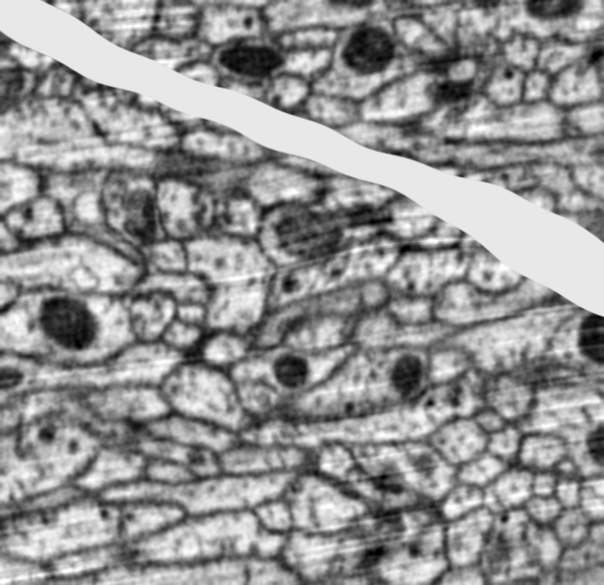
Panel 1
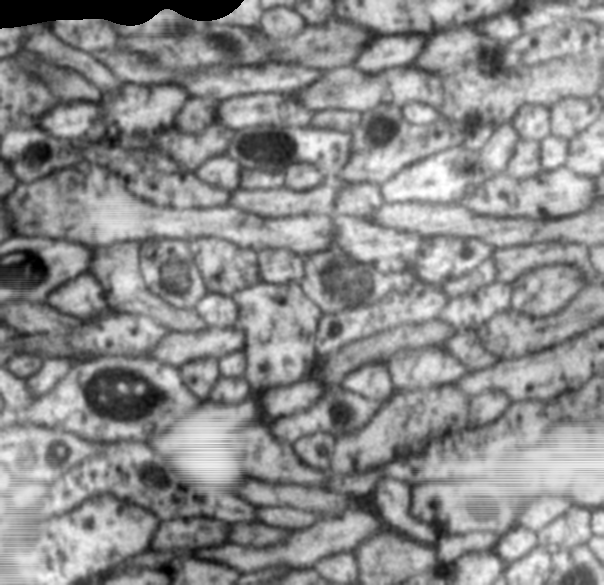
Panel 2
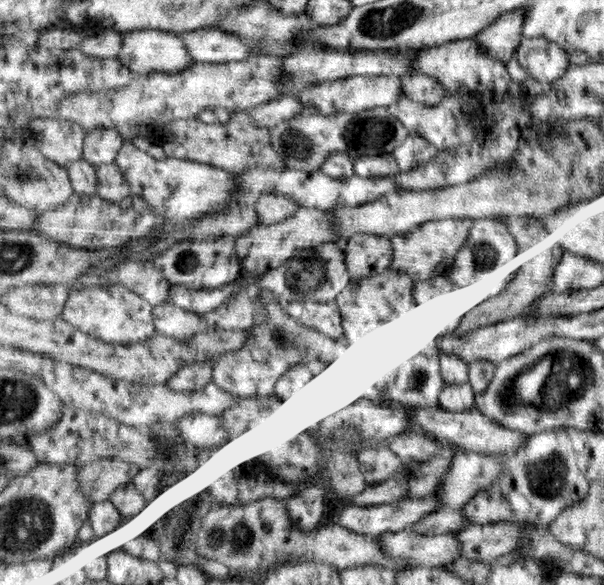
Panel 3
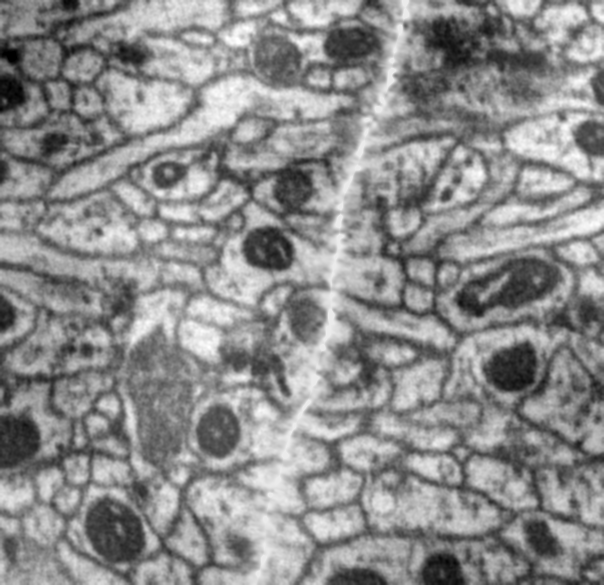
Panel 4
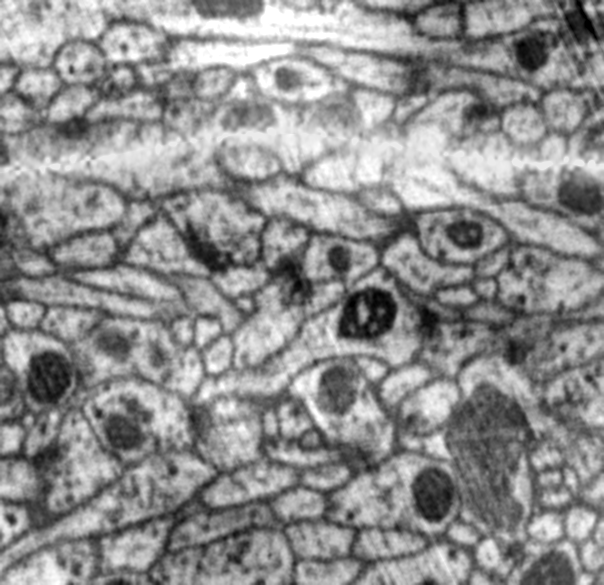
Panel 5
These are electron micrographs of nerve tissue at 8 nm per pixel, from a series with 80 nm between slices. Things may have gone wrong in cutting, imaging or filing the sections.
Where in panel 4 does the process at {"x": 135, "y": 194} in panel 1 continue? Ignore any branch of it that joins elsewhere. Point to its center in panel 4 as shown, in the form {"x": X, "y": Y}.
{"x": 460, "y": 184}

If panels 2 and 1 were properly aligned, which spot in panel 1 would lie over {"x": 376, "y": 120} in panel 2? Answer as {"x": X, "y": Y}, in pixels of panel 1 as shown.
{"x": 365, "y": 38}

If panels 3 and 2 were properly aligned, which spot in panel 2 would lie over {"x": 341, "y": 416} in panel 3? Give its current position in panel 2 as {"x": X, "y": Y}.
{"x": 345, "y": 394}

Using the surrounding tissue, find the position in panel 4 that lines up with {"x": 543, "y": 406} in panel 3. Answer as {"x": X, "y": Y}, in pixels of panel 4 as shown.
{"x": 508, "y": 305}

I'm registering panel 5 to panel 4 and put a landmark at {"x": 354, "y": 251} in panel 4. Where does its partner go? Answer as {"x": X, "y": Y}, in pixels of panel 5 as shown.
{"x": 274, "y": 304}

